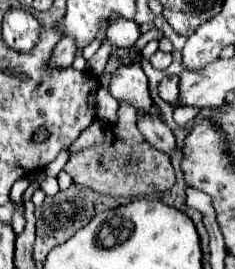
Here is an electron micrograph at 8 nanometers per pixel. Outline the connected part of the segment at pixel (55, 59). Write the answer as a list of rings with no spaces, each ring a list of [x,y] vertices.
[[[62,38],[54,52],[52,52],[52,64],[54,66],[70,66],[74,56],[76,56],[76,42],[72,42],[72,38]]]

